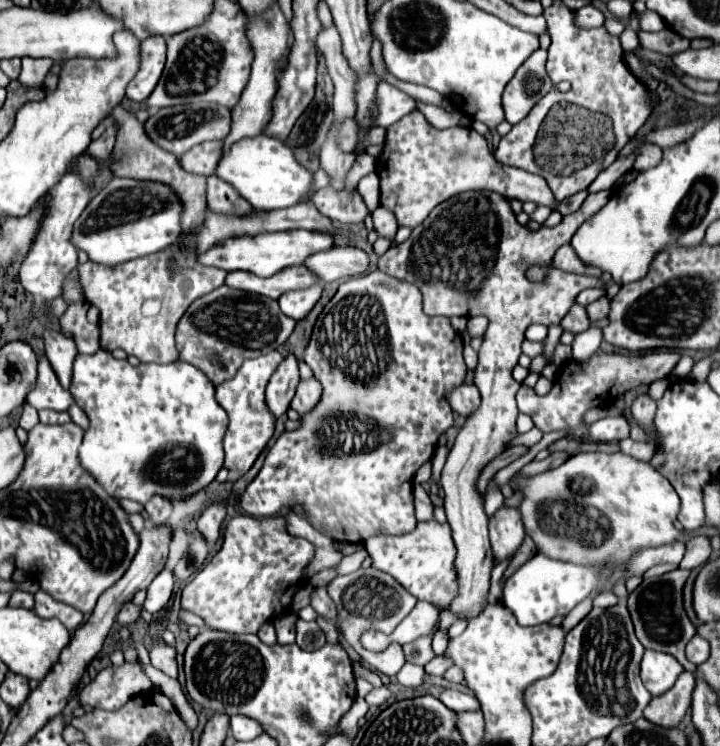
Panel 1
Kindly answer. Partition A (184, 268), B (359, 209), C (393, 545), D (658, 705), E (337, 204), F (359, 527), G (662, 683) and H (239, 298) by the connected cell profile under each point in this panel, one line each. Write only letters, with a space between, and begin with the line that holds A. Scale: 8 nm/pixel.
A
B E
C
D
F
G
H

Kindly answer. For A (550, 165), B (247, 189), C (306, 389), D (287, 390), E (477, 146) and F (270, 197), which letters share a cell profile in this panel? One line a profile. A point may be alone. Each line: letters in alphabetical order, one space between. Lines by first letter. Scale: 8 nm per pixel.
A
B F
C
D
E

